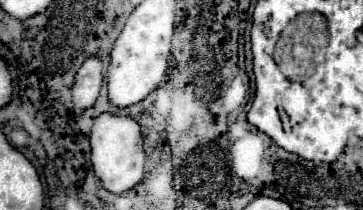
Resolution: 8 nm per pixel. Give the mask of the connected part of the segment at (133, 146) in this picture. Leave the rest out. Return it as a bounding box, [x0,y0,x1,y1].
[89,113,145,193]

